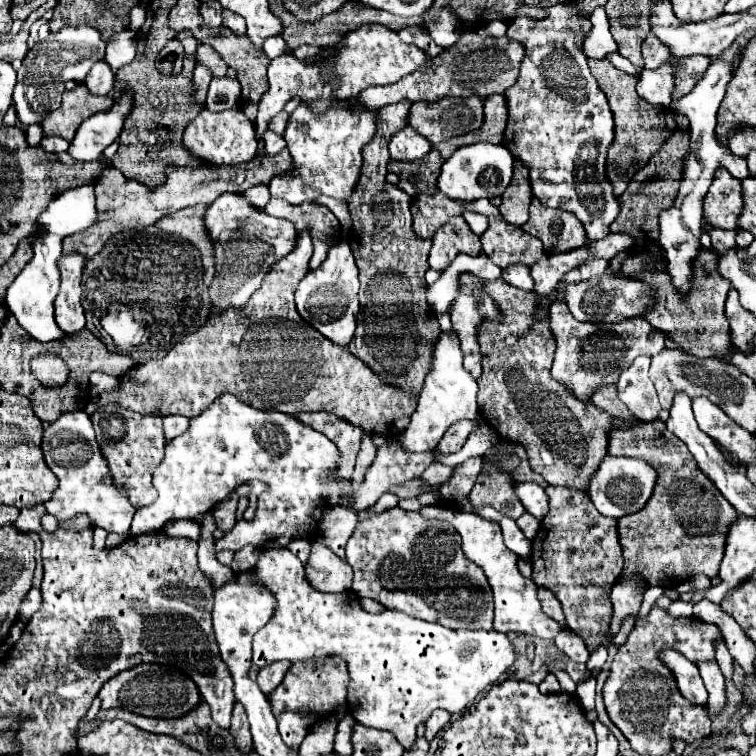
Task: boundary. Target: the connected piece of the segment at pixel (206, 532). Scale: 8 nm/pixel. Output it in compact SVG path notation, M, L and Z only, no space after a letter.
M207 512L205 518L201 520L201 538L199 538L199 568L201 572L211 580L213 590L223 588L235 576L235 572L229 566L223 566L213 552L213 532L217 530L213 514Z

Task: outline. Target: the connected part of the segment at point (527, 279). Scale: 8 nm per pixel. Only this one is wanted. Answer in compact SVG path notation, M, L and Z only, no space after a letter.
M513 266L513 268L507 268L503 270L501 278L511 284L511 286L519 286L523 290L533 290L533 278L529 274L529 268L527 266Z

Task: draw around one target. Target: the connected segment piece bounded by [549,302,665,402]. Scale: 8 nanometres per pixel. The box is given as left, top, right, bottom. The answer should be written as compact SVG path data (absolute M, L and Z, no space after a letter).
M553 302L549 308L549 324L557 344L551 376L565 384L565 388L581 402L589 402L601 386L617 384L619 374L629 368L639 354L655 356L665 348L665 334L643 318L629 318L615 324L579 322L573 318L565 302Z

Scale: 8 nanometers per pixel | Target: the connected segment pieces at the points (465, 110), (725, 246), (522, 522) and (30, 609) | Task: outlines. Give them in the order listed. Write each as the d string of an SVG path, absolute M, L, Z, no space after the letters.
M479 96L415 102L409 110L409 126L425 136L431 144L471 132L473 128L481 126L481 120L483 108Z
M709 228L709 234L711 234L711 240L713 240L713 248L715 248L719 254L725 254L725 252L729 252L729 250L735 248L735 236L737 236L735 230Z
M525 512L521 518L517 518L517 524L521 526L521 530L525 532L525 536L527 536L529 540L533 540L533 538L537 536L537 530L539 530L539 520L537 520L533 514Z
M31 588L29 594L27 594L27 598L25 598L23 604L21 604L19 620L21 620L21 622L27 622L27 620L39 610L39 606L41 606L41 590L39 590L39 588Z

